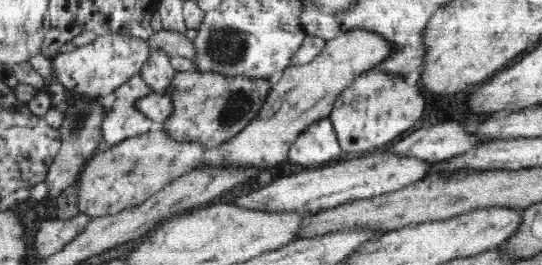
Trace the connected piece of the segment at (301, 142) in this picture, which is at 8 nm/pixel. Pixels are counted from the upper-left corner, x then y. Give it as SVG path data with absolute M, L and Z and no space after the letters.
M328 117L311 123L298 135L288 151L287 165L316 167L326 161L336 161L336 157L342 161L343 152Z

